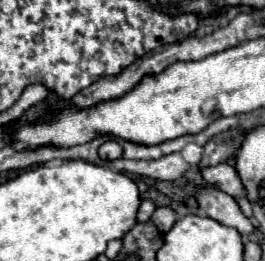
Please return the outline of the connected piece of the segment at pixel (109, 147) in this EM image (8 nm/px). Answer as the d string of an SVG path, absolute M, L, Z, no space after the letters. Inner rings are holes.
M108 140L98 148L98 154L102 160L116 160L122 156L122 146L116 140Z

